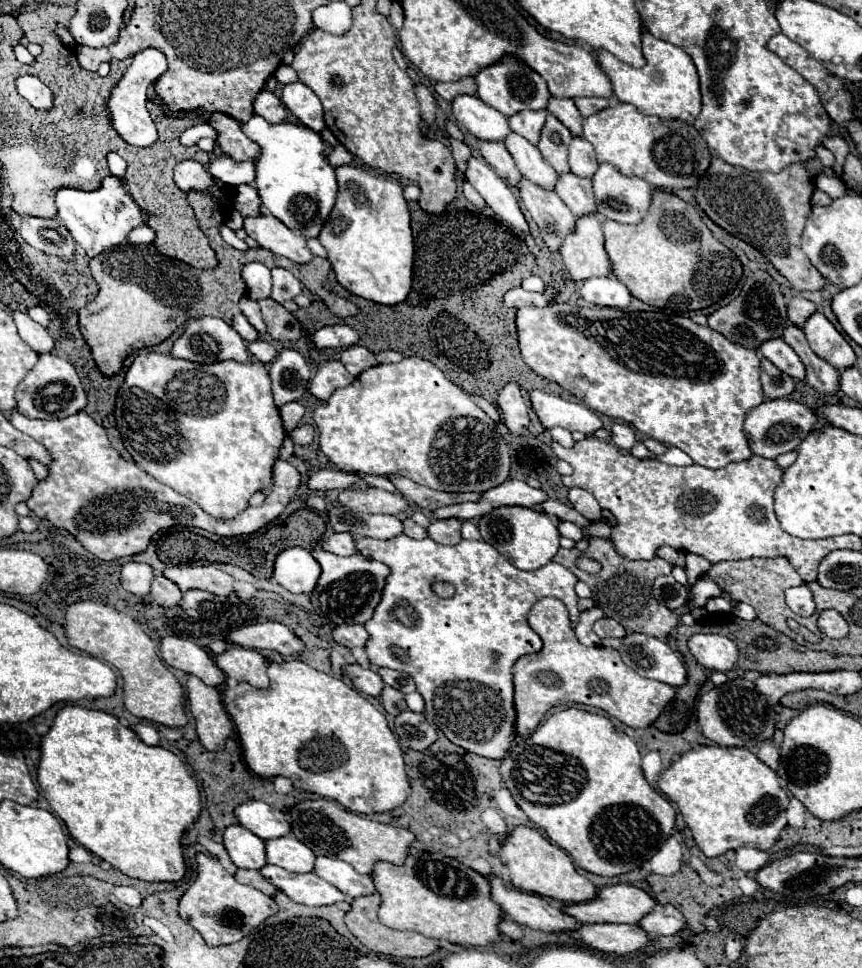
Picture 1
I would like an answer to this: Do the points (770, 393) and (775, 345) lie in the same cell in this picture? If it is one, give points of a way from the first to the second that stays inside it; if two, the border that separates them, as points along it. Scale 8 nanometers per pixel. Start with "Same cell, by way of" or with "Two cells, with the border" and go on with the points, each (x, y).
Two cells, with the border (761, 357), (766, 357), (777, 369), (780, 369), (783, 373), (790, 375), (796, 380)

